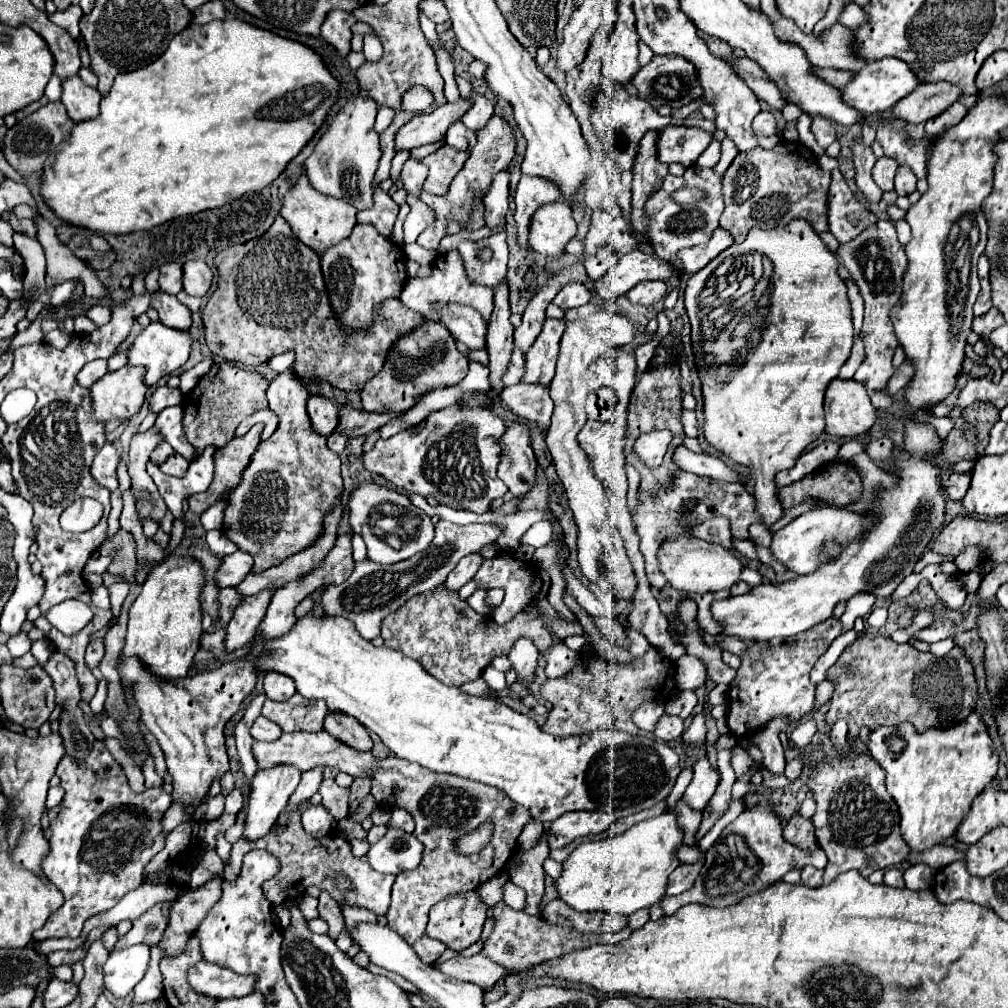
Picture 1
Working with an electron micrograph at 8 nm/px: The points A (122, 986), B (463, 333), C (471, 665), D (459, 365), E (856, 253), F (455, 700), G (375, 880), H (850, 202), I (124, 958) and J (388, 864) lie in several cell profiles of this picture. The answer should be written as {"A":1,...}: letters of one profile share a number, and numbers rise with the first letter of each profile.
{"A":1,"B":2,"C":3,"D":4,"E":5,"F":6,"G":7,"H":8,"I":1,"J":9}

